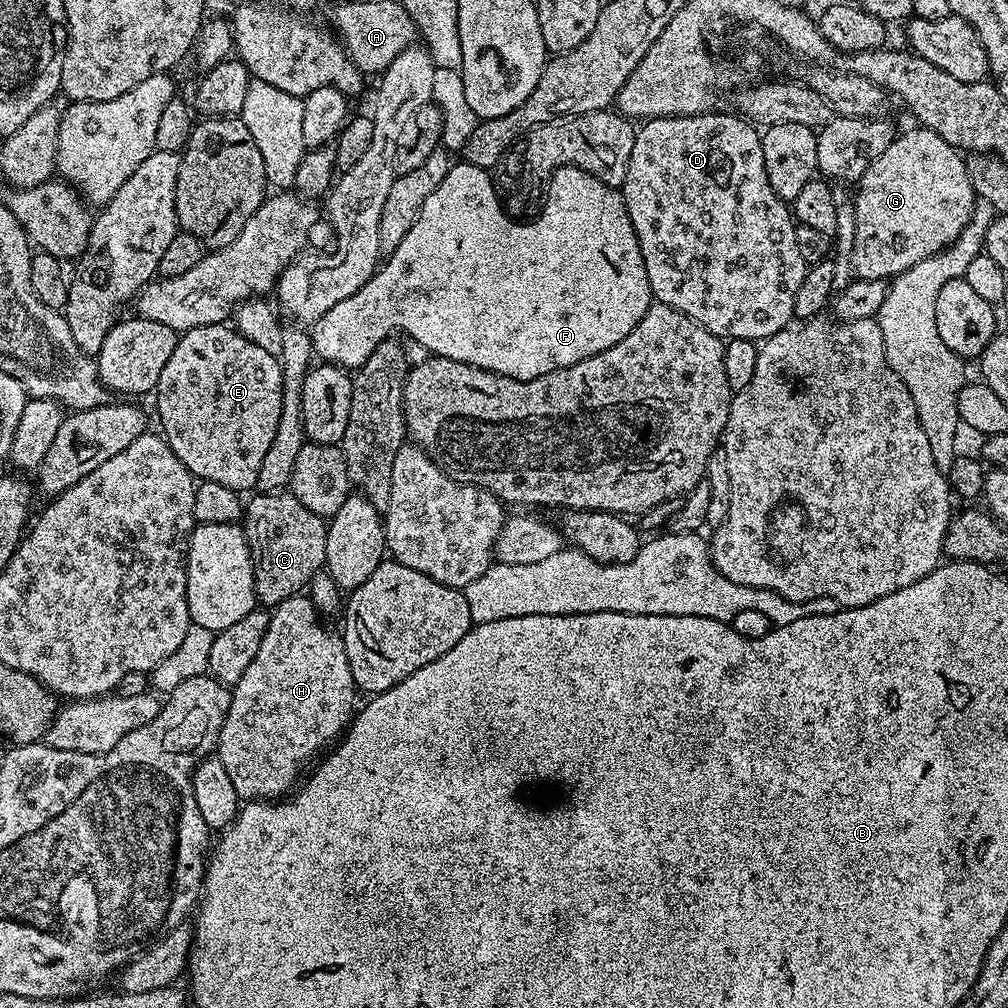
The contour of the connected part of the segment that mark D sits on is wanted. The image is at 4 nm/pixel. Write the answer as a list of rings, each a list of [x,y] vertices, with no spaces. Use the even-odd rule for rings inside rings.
[[[720,111],[704,112],[701,116],[663,116],[643,121],[636,128],[634,150],[630,150],[630,166],[626,170],[622,195],[626,210],[630,214],[630,222],[634,226],[634,234],[638,238],[638,246],[642,250],[642,262],[646,266],[646,278],[650,278],[653,301],[686,314],[686,318],[698,322],[698,326],[710,330],[710,334],[720,337],[725,342],[729,340],[763,342],[793,323],[796,315],[794,298],[798,294],[798,286],[802,286],[802,278],[808,272],[809,265],[805,264],[802,253],[798,251],[797,223],[793,213],[789,205],[782,198],[778,198],[778,194],[774,194],[770,178],[766,178],[761,133],[739,115],[727,116]]]

